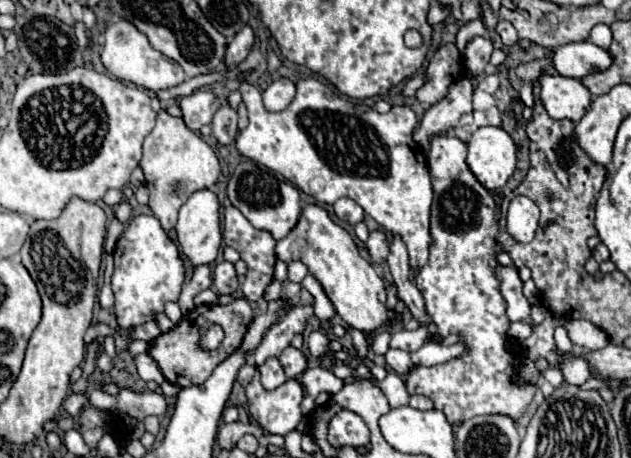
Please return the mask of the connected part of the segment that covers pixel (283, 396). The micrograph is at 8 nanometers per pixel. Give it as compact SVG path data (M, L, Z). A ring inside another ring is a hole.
M256 372L252 382L246 386L246 396L252 418L266 432L286 436L296 430L302 418L300 402L304 398L304 390L298 380L286 380L274 392L266 392L260 384L260 374Z

